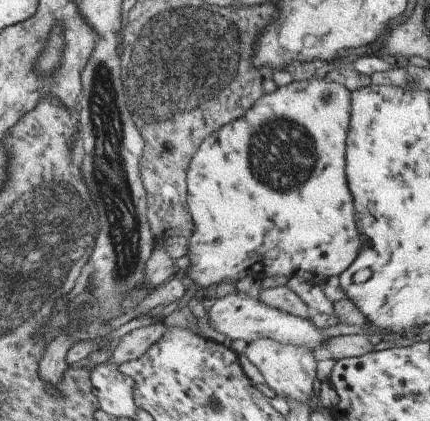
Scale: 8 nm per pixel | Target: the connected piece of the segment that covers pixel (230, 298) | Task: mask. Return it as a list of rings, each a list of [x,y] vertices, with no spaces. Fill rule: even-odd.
[[[228,289],[220,290],[221,296],[217,302],[209,308],[206,321],[216,332],[226,335],[231,340],[244,339],[251,342],[260,338],[274,339],[280,343],[298,345],[298,347],[310,347],[315,350],[324,345],[324,335],[309,319],[302,319],[284,311],[278,311],[268,307],[260,298],[254,299],[246,293],[230,293]]]

